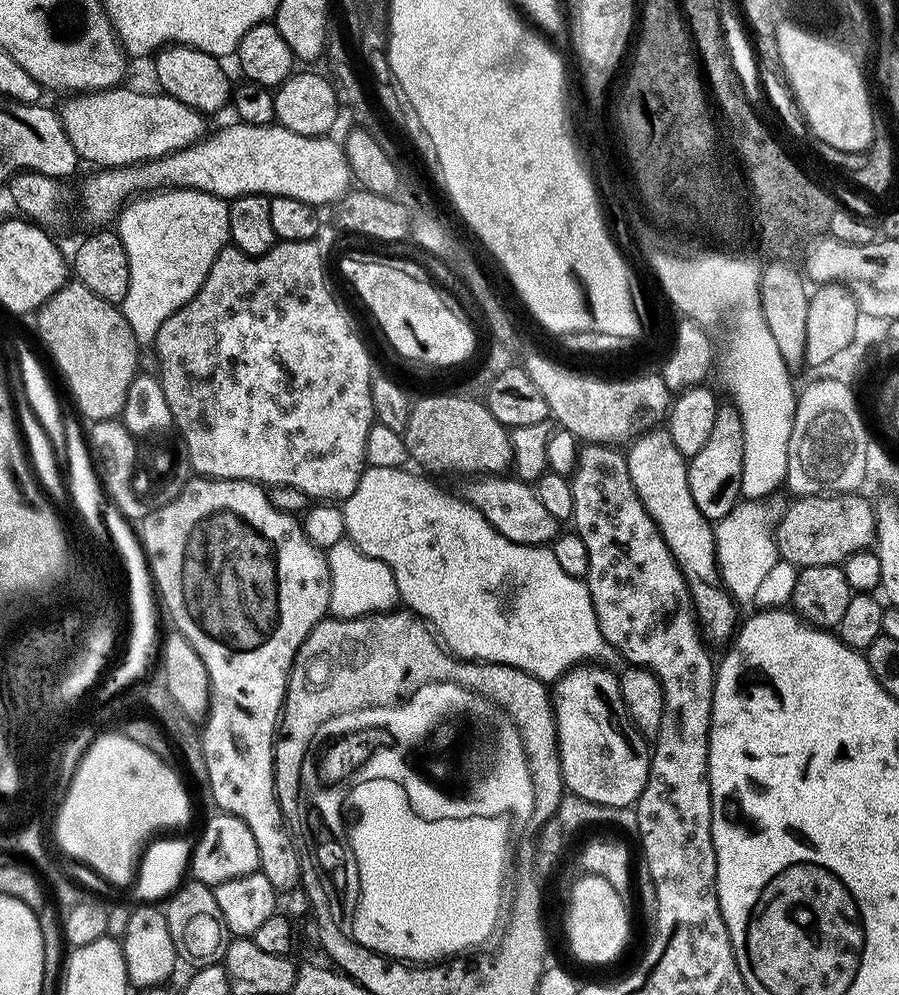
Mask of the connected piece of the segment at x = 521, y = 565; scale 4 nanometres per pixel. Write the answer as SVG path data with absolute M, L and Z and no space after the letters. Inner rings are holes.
M365 467L354 494L350 494L347 500L343 501L344 530L347 539L358 545L370 558L378 558L382 562L386 562L386 566L390 566L390 570L394 574L394 582L398 586L400 604L407 611L415 612L417 616L431 625L447 651L465 662L489 660L492 664L508 664L509 669L517 668L523 672L529 672L532 676L537 676L538 679L545 682L555 682L571 668L583 665L585 662L599 661L596 660L599 656L609 655L608 643L602 638L602 630L598 630L598 618L594 614L594 606L588 593L587 583L579 576L566 574L566 570L562 570L562 566L558 566L558 558L554 558L551 547L515 544L502 538L502 534L498 534L498 530L494 530L494 526L490 526L490 522L486 522L484 515L473 504L469 504L459 495L456 497L451 496L448 492L443 492L430 481L423 480L422 477L415 476L414 473L408 471L407 467Z

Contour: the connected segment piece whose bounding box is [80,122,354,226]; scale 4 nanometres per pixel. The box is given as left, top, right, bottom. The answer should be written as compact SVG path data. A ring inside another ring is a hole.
M235 122L229 128L220 128L216 133L205 135L188 148L174 154L166 154L157 160L147 160L141 164L131 164L121 168L101 168L93 171L93 176L84 180L80 188L80 212L88 226L108 226L119 217L125 204L141 194L151 194L157 190L169 188L196 188L211 196L219 196L229 202L239 196L250 194L267 196L285 196L298 198L313 206L331 206L347 195L354 184L352 168L343 147L328 136L303 136L286 130L275 122L270 124L245 124Z

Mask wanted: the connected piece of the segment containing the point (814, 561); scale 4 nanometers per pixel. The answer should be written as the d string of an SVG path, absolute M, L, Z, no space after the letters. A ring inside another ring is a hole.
M843 492L795 499L774 528L779 559L797 568L839 565L850 554L869 549L876 538L875 507L860 495Z

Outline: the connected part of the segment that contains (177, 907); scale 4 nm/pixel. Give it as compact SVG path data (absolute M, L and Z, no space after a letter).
M188 878L163 901L162 911L166 918L166 930L170 930L170 942L174 942L174 950L181 961L192 964L193 969L208 967L223 961L224 951L230 939L228 927L224 925L222 910L218 910L216 893L211 887L197 880Z

